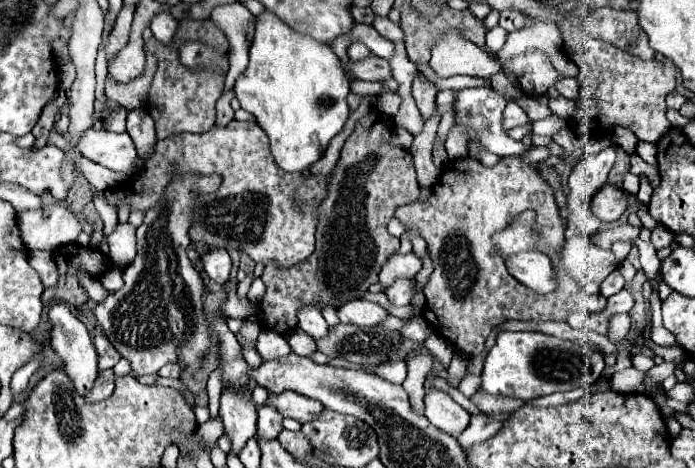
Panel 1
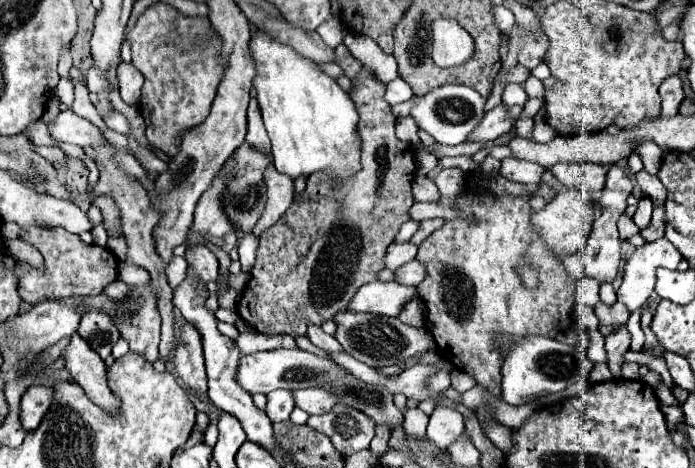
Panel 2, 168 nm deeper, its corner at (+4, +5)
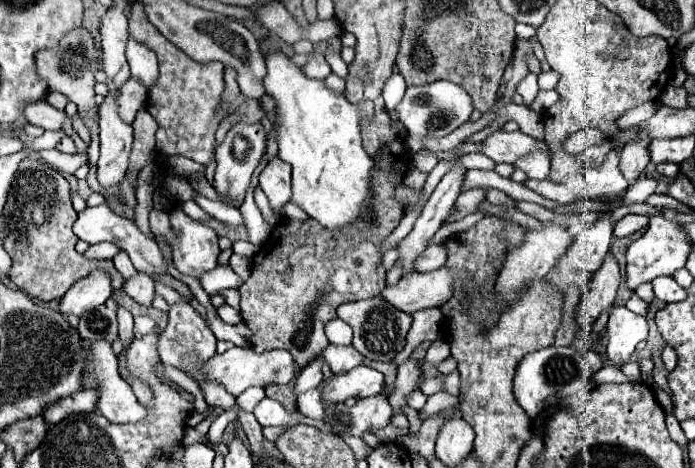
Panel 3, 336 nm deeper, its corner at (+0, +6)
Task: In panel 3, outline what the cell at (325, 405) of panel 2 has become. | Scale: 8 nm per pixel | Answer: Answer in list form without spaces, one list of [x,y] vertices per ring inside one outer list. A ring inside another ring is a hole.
[[[357,367],[347,373],[335,373],[331,379],[319,385],[321,399],[329,403],[343,403],[349,397],[361,399],[369,395],[377,395],[383,389],[383,373],[371,367]]]

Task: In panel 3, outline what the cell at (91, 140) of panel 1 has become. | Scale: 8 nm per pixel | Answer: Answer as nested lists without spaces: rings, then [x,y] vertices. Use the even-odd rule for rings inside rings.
[[[41,99],[41,103],[33,103],[33,107],[25,109],[25,119],[31,125],[43,127],[45,131],[61,131],[63,123],[67,119],[67,113],[65,111],[57,111],[45,99]]]

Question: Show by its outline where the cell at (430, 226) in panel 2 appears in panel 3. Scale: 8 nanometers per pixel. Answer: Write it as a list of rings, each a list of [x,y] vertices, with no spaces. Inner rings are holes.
[[[482,188],[469,189],[469,191],[463,191],[459,195],[459,201],[455,203],[455,215],[457,215],[457,221],[459,219],[465,219],[467,215],[475,213],[477,211],[477,205],[485,199],[485,191]]]

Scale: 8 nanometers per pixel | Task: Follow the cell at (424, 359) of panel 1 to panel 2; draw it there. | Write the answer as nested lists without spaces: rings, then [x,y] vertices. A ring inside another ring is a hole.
[[[407,408],[407,412],[405,412],[405,422],[403,422],[407,436],[409,436],[411,440],[427,440],[427,436],[425,436],[427,420],[429,420],[429,416],[425,416],[421,410],[417,410],[417,408]]]

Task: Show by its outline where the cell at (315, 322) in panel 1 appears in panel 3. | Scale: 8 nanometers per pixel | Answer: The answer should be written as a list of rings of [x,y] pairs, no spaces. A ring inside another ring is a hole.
[[[329,343],[325,347],[323,357],[329,363],[333,373],[351,371],[353,367],[359,367],[365,361],[365,357],[357,349],[353,349],[351,345],[333,345],[333,343]]]

